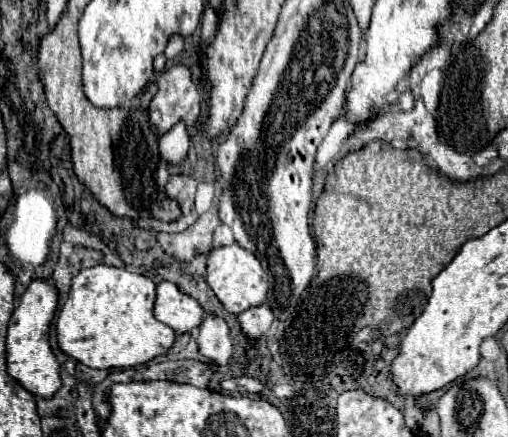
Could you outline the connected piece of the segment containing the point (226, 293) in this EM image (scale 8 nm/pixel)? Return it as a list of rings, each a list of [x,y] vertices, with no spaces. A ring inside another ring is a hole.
[[[237,243],[213,249],[209,253],[205,279],[207,279],[209,287],[213,289],[213,293],[217,295],[217,299],[223,303],[223,307],[233,315],[239,315],[241,311],[245,311],[249,307],[263,305],[267,299],[269,283],[267,283],[267,277],[265,277],[261,263],[257,261],[257,257],[253,257],[253,253],[239,247]]]

